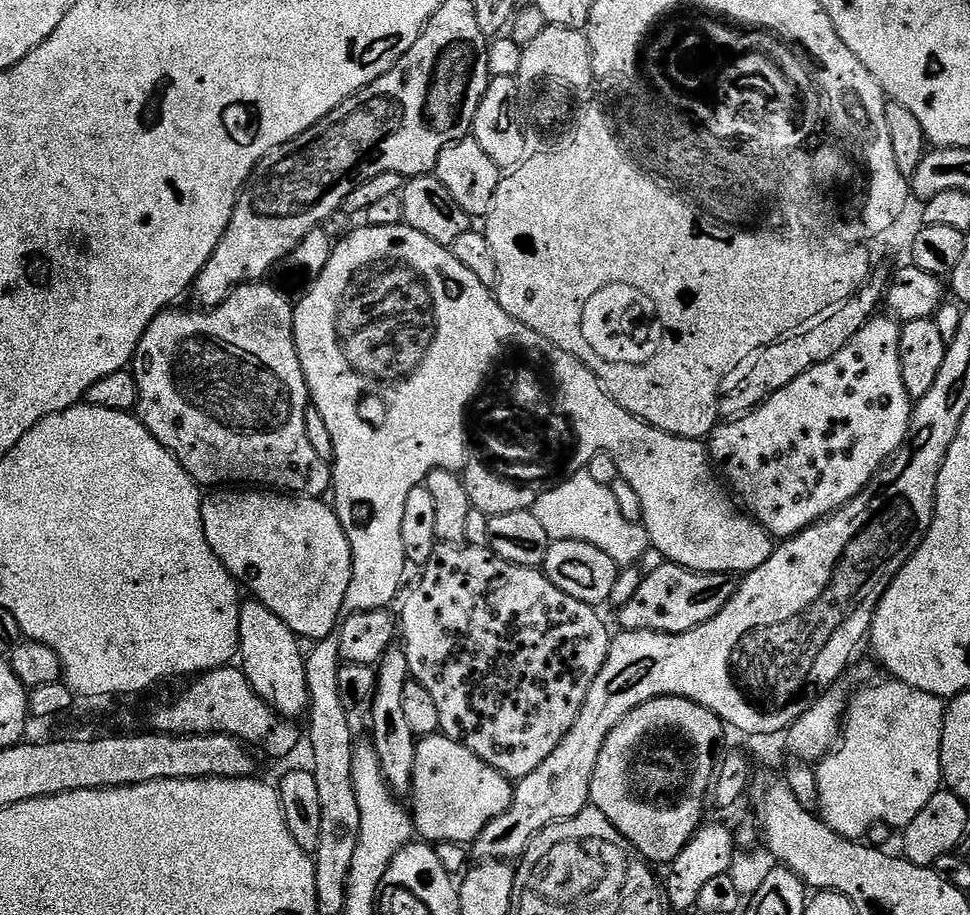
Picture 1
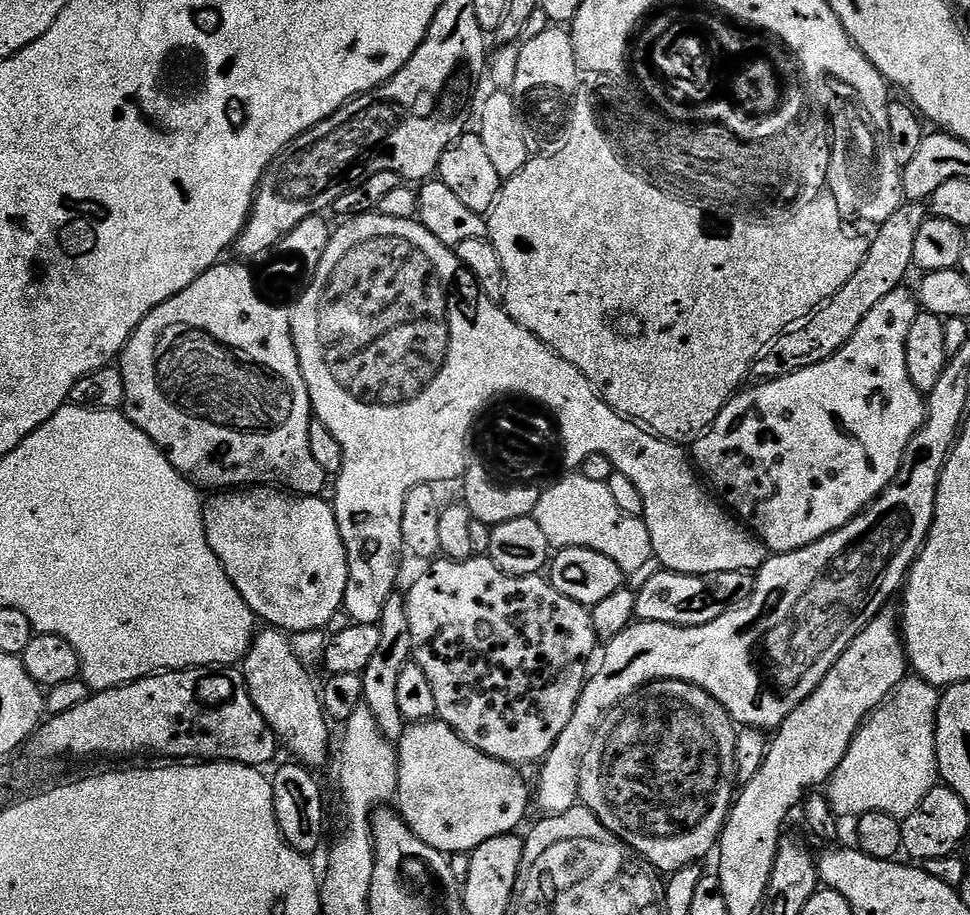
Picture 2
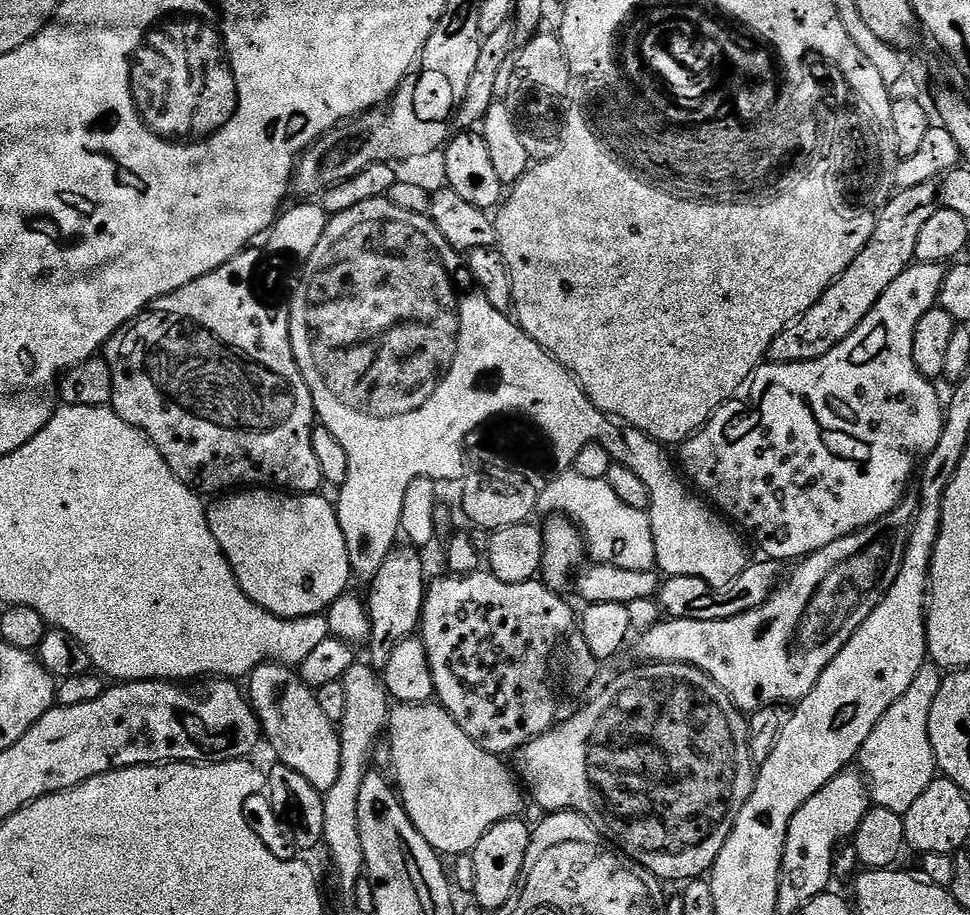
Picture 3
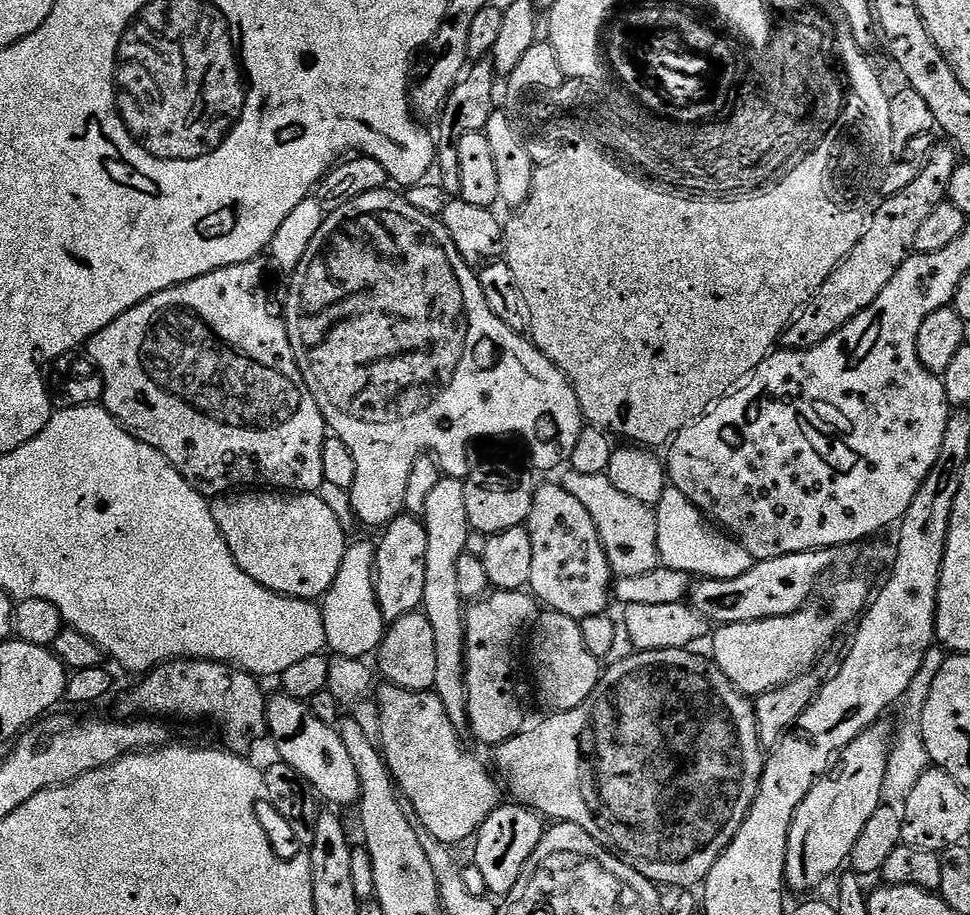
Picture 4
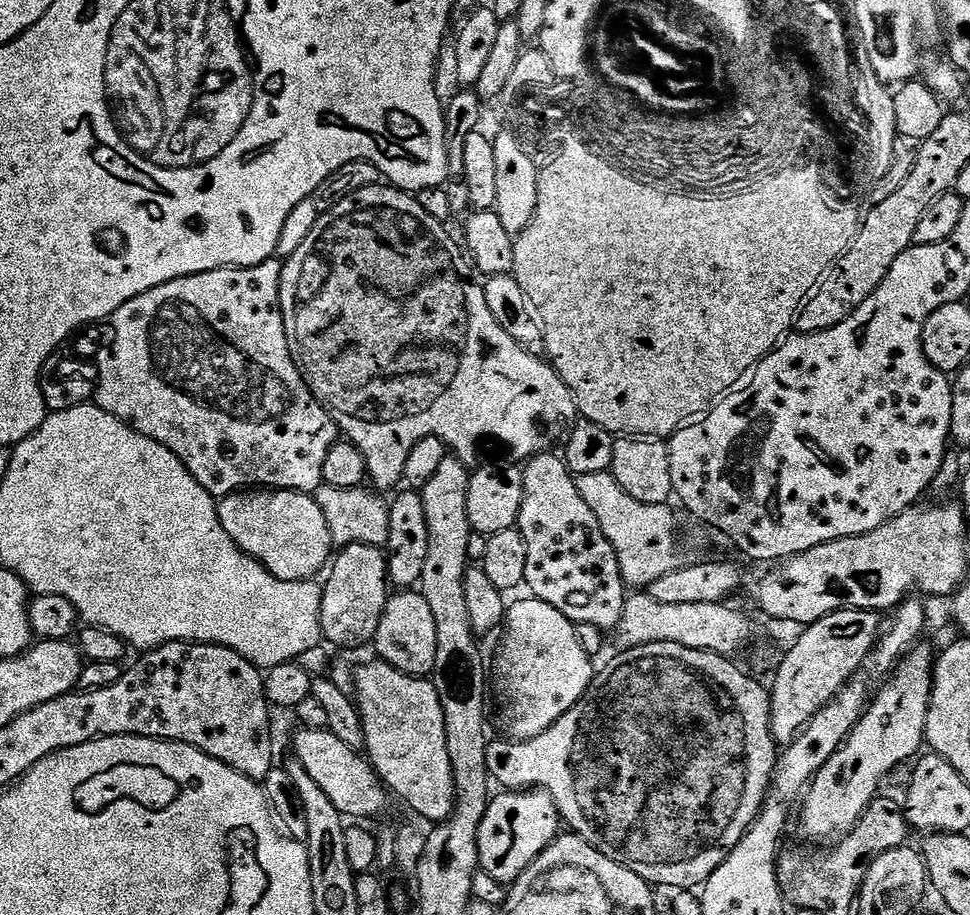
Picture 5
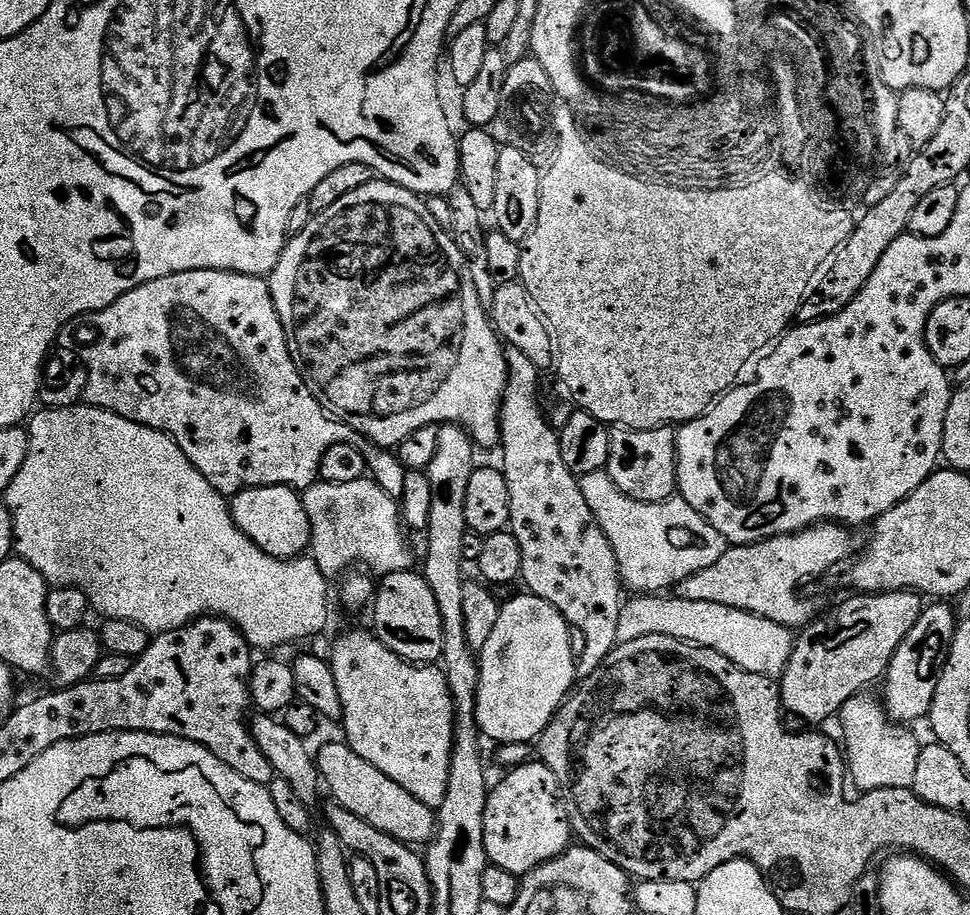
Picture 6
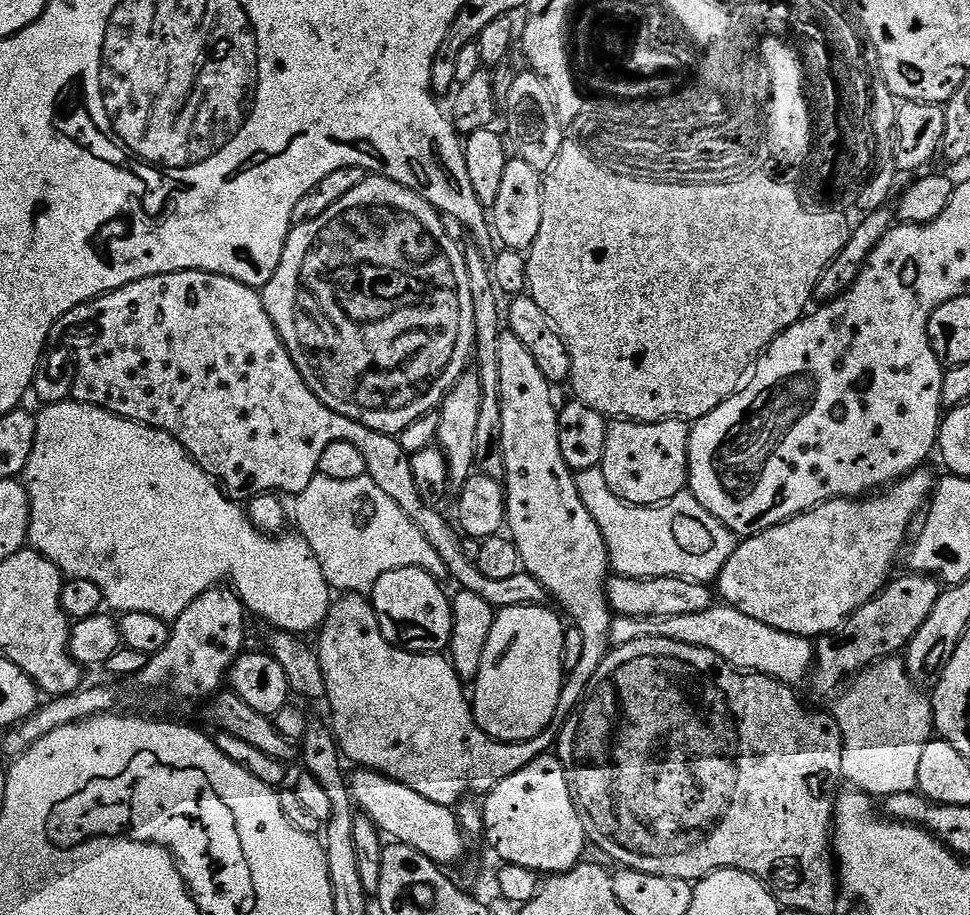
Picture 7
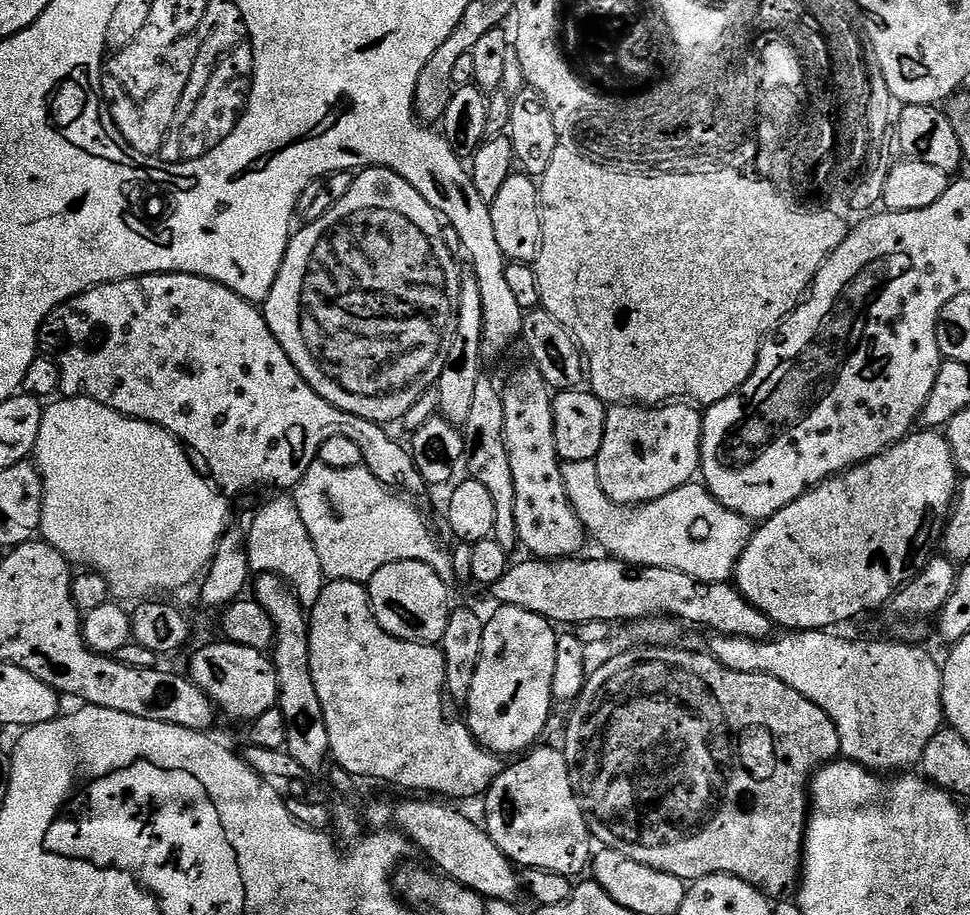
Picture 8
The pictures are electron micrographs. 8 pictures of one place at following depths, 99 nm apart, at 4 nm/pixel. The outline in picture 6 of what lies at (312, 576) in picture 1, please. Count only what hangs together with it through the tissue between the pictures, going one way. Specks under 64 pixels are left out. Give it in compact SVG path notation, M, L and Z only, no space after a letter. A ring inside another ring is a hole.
M266 486L265 488L244 488L241 492L231 497L230 507L234 522L250 538L250 542L258 545L263 552L279 560L294 560L303 557L309 551L312 543L310 518L306 518L306 510L301 493L294 488L286 486Z

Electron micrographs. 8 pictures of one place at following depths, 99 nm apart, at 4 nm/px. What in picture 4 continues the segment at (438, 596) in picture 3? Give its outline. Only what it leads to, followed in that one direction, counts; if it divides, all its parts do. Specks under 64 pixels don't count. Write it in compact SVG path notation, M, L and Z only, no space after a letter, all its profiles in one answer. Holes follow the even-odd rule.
M492 590L475 601L464 617L466 626L466 694L468 695L468 728L484 744L495 746L525 731L524 708L516 693L512 677L512 643L524 632L524 627L535 625L538 601L527 591L502 592Z

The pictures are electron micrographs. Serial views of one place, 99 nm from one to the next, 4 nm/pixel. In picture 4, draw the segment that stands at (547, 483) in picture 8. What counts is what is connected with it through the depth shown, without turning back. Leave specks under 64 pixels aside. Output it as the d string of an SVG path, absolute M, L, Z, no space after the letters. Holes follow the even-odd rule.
M541 483L534 494L526 527L530 546L534 546L528 583L531 595L551 611L564 612L575 620L605 615L614 592L614 573L586 506L566 491L563 483Z

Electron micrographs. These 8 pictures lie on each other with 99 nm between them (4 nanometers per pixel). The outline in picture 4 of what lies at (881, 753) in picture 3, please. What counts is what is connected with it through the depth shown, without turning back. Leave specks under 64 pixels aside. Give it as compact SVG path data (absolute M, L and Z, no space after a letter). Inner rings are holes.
M933 646L926 654L926 658L922 658L922 666L910 682L908 695L902 704L904 716L908 720L902 721L900 728L898 724L894 732L894 739L888 749L888 765L886 766L886 778L884 779L885 801L903 802L910 794L910 790L914 790L918 778L922 778L922 774L930 767L928 751L922 742L922 734L920 733L920 715L926 706L926 698L930 698L930 686L934 686L934 678L938 678L938 670L942 670L945 659L945 649L940 646Z

